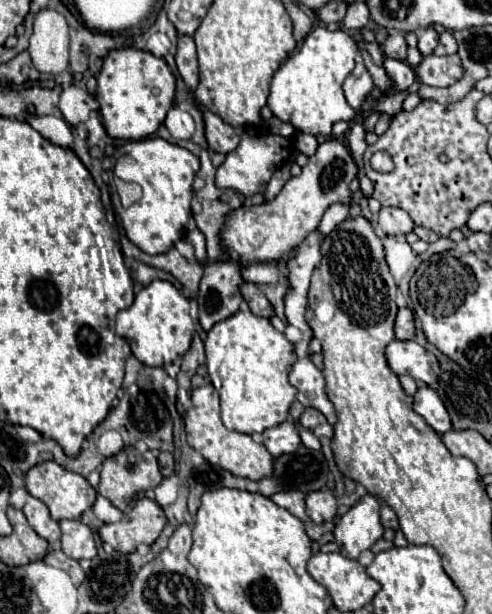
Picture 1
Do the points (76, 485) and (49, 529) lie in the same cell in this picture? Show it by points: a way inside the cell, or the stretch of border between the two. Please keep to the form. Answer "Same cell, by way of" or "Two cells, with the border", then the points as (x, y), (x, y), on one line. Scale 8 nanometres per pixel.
Two cells, with the border (30, 495), (44, 502), (49, 509), (51, 518), (59, 523)

